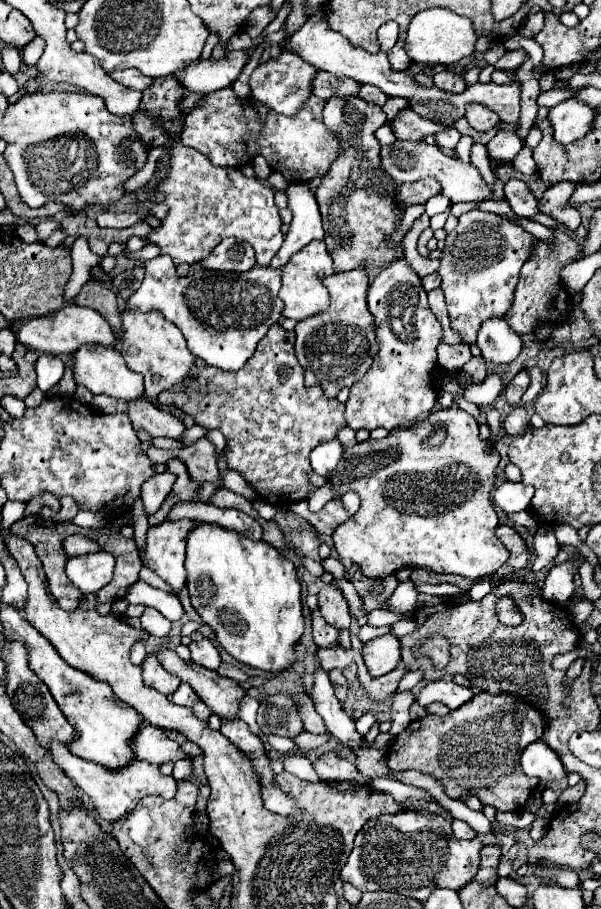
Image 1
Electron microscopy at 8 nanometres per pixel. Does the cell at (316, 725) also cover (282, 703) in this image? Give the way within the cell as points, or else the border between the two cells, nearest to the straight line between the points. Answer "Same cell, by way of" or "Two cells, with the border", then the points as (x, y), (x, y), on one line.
Two cells, with the border (293, 695), (295, 701), (299, 705), (299, 715), (302, 717), (303, 727), (305, 728), (305, 731)

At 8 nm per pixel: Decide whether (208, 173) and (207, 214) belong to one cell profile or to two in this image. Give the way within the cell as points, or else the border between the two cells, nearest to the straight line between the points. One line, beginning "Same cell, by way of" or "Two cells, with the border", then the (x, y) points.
Same cell, by way of (213, 194)

